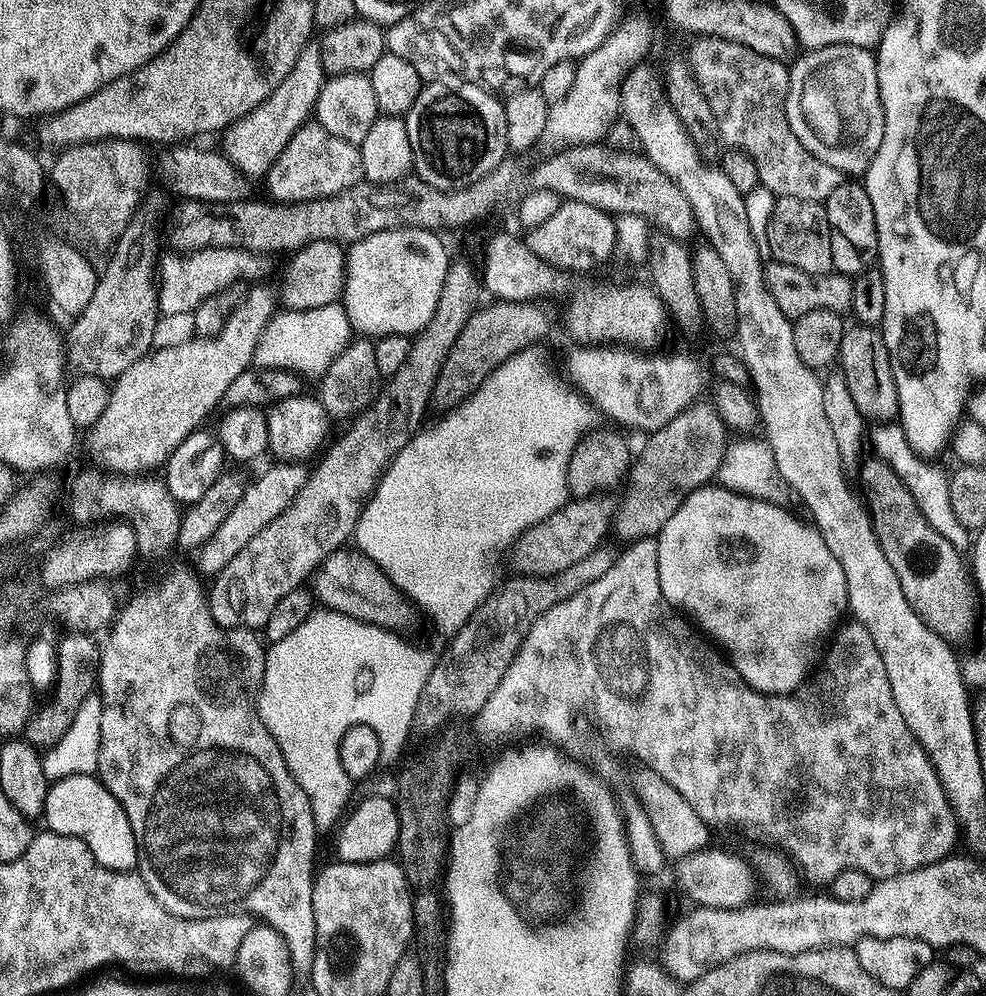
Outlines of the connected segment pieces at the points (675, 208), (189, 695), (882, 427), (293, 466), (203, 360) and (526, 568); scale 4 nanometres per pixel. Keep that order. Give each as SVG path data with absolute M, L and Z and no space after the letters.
M604 142L574 144L553 151L556 153L537 168L535 187L552 189L562 198L586 202L609 214L642 216L681 242L688 242L692 235L695 237L698 229L694 210L690 210L686 194L678 190L675 182L639 151L623 152L606 145Z
M184 564L170 569L161 580L156 580L149 588L134 593L129 598L128 605L119 609L110 625L108 641L103 641L100 653L98 695L102 702L102 726L95 775L125 811L136 843L136 862L140 877L146 882L150 894L154 894L154 898L158 898L158 902L162 902L162 906L166 906L170 914L194 918L201 914L215 913L217 910L243 910L253 917L262 918L263 923L282 934L290 950L293 969L297 973L308 974L311 973L314 954L318 950L312 906L312 863L316 860L318 829L310 810L310 798L290 774L278 742L274 742L270 730L266 730L262 722L260 711L256 709L256 697L259 696L262 686L266 655L261 637L250 628L218 626L218 622L214 622L210 614L205 585L200 585L201 577L193 572Z
M896 422L878 424L872 428L870 448L876 451L873 453L879 459L891 464L895 472L902 473L904 486L914 494L914 502L918 502L918 506L930 522L930 526L934 526L934 530L938 530L938 534L942 534L942 538L949 540L955 548L967 549L970 544L970 532L969 529L962 526L962 522L958 522L958 517L955 516L954 509L950 506L949 473L947 471L943 472L940 468L935 468L932 465L935 463L929 462L925 457L915 452L910 446L910 442L906 442L906 434L903 428Z
M276 462L273 468L266 469L252 485L249 483L244 489L242 498L238 498L238 506L234 506L234 510L226 514L222 526L218 526L218 530L210 534L208 541L200 545L199 571L215 574L223 570L226 562L230 562L230 558L234 558L234 554L238 554L238 550L242 550L242 546L246 546L246 542L250 542L250 538L254 538L254 534L262 530L262 526L270 526L270 522L274 522L274 518L278 518L278 514L282 514L282 510L286 510L290 502L294 502L308 474L309 469L303 463Z
M252 286L244 293L244 301L234 310L234 314L230 314L230 318L226 320L226 326L222 326L222 330L213 336L202 336L199 338L191 338L192 340L184 340L181 344L168 344L165 348L157 347L155 350L148 353L148 355L138 358L138 362L134 362L134 366L130 366L123 372L122 375L116 377L114 383L111 385L106 408L102 410L102 416L94 422L91 428L87 429L86 436L88 436L88 452L92 455L92 460L100 468L105 468L105 473L119 474L122 476L134 476L137 474L148 474L153 470L159 469L161 466L167 465L170 454L174 454L174 450L191 432L197 431L201 427L200 424L212 411L221 407L221 400L223 394L230 387L230 382L242 374L243 371L251 369L254 364L254 357L256 354L256 346L260 341L262 330L271 322L274 313L278 308L278 300L268 288L260 288L264 286Z
M603 495L585 496L583 498L569 499L554 514L542 518L534 526L530 526L525 532L516 537L512 548L512 568L513 573L522 576L556 576L562 570L570 570L574 562L582 562L586 554L590 554L595 548L601 547L605 543L604 535L610 532L614 524L614 504L608 501Z

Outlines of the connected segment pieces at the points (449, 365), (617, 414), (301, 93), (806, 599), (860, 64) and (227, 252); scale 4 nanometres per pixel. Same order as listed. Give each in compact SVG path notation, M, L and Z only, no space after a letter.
M496 300L488 303L492 304L485 303L472 313L466 326L462 326L462 334L454 338L454 346L450 346L450 354L446 354L446 362L434 382L432 391L431 407L437 408L437 413L443 414L457 408L470 393L478 390L478 386L482 386L482 382L486 382L486 378L495 368L502 366L502 362L506 362L522 350L539 345L540 339L548 332L548 316L540 309L539 303L528 303L522 300Z
M608 346L574 349L568 358L569 379L597 411L602 410L624 426L656 431L699 397L702 376L697 364L686 356L654 357L654 354Z
M306 50L294 62L294 70L282 78L282 82L261 104L247 112L241 120L235 120L223 133L222 151L241 174L249 178L267 177L270 166L286 150L286 142L294 138L294 130L309 123L316 110L316 99L322 90L326 73L319 51Z
M705 486L691 492L686 502L682 502L682 506L678 506L674 514L670 514L670 522L666 522L666 526L656 540L658 578L662 582L662 594L668 599L669 604L685 617L691 618L695 627L709 641L715 642L723 649L728 663L733 664L738 674L750 687L771 696L786 696L789 692L795 692L805 680L809 679L810 673L817 667L830 637L841 623L840 615L848 612L848 591L846 574L842 574L842 566L838 566L838 558L834 558L834 554L830 554L830 550L826 547L826 542L822 542L820 531L807 519L799 520L794 513L787 512L786 509L779 508L771 502L772 500L768 498L756 499L755 496L744 496L742 493L732 492L721 486Z
M831 44L805 51L791 65L784 109L790 130L814 158L822 158L822 162L834 166L834 170L844 173L845 177L863 177L874 154L878 154L878 146L882 146L884 133L884 107L878 90L875 55L867 48L849 44Z
M203 248L193 252L176 251L161 255L158 261L158 312L164 316L184 316L196 311L210 294L226 290L226 286L241 282L260 282L271 270L267 255L247 252L244 248Z

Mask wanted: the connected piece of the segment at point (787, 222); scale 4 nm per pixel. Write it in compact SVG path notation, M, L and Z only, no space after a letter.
M779 197L768 223L768 252L775 263L798 266L798 270L806 270L806 274L826 274L833 271L830 226L823 203Z

